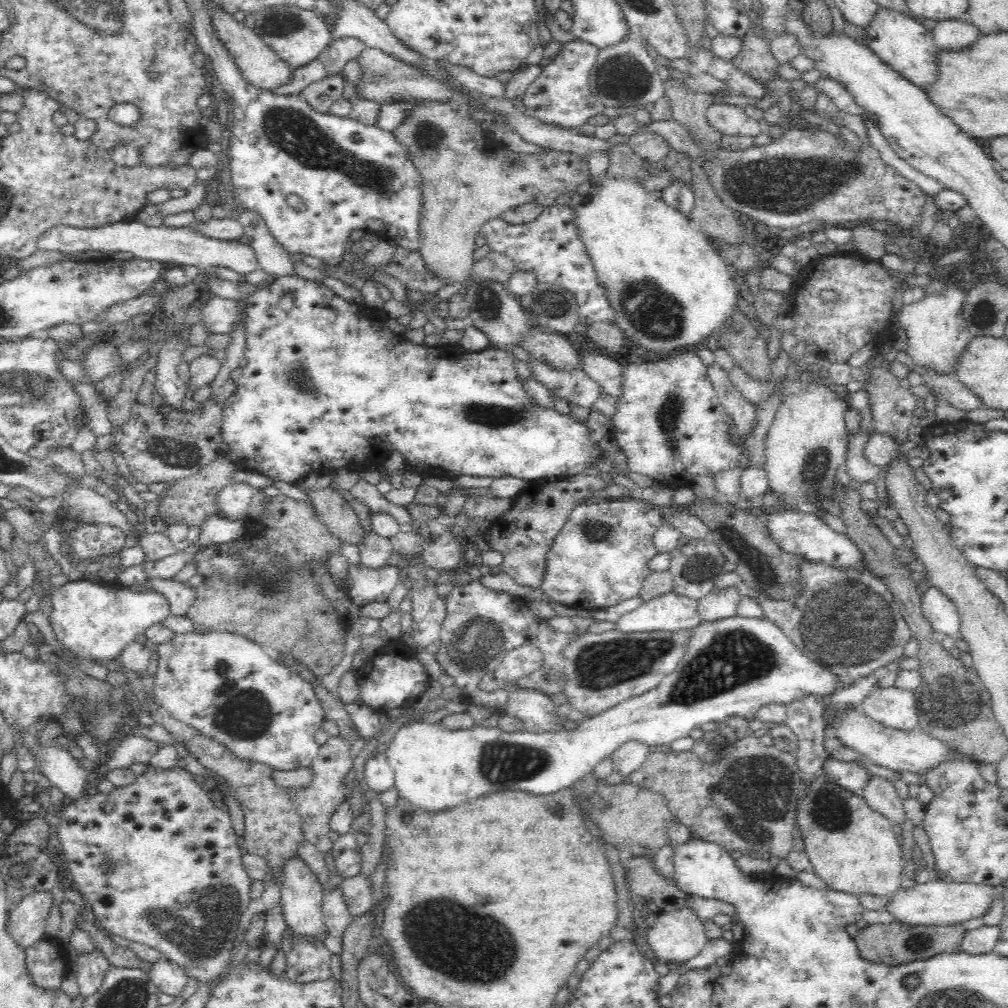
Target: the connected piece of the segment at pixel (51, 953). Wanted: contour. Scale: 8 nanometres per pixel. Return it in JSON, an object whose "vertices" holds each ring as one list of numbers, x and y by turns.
{"vertices":[[44,938,24,949,26,973,36,989,56,993,61,990,62,980,70,972,70,956,65,946,57,940]]}

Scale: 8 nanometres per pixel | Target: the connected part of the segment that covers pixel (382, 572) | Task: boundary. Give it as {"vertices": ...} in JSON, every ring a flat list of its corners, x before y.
{"vertices":[[348,564,338,585,345,591,352,604,368,606,382,602,393,592,400,571,396,566,367,568,362,564]]}

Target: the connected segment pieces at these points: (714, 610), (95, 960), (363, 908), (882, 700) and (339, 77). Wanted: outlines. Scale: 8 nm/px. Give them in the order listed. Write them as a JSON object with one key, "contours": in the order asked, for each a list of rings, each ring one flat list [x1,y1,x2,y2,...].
{"contours":[[[735,588,714,590,697,601,697,611,702,621,717,621,736,615,741,596]],[[92,951,78,956,77,978,80,986,80,996,84,999,98,992,104,983,104,978,111,968,110,962,99,951]],[[362,874,348,877,341,884,342,899,352,919,370,912,374,905,372,885]],[[896,685,882,686,864,698,861,712,886,727,916,729,919,717,913,691]],[[337,72,331,75,308,84,302,92,302,99,318,112,327,113,329,108,343,97,344,84,346,84,345,73]]]}

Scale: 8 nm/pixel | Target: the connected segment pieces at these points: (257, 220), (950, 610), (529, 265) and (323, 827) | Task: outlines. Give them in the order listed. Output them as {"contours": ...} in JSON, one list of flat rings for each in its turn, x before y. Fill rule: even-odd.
{"contours":[[[242,209,236,219,244,228,244,237,248,238,248,244,256,254,258,268,274,277,294,275,290,253,276,241,260,213]],[[931,586,921,595,922,612,932,630,941,638,959,636,961,618,952,599]],[[555,203,548,205,536,220,527,224,510,224,502,216,494,217,482,224,479,234,484,236,490,250,508,256,517,269,533,272,540,282,558,283,568,289,576,299,579,322,582,324,589,325,594,321,615,322,610,303,595,279,590,257,579,242,576,227,572,225,569,206]],[[341,736,328,737,319,746,319,753,310,763,311,779,307,785,287,788,287,800,293,804,295,814,301,820,301,835,304,841,314,844,322,854,330,854,330,850,333,849,333,842,328,836,331,830,329,820,345,798,342,780,352,770,353,757,350,748,351,744]]]}

